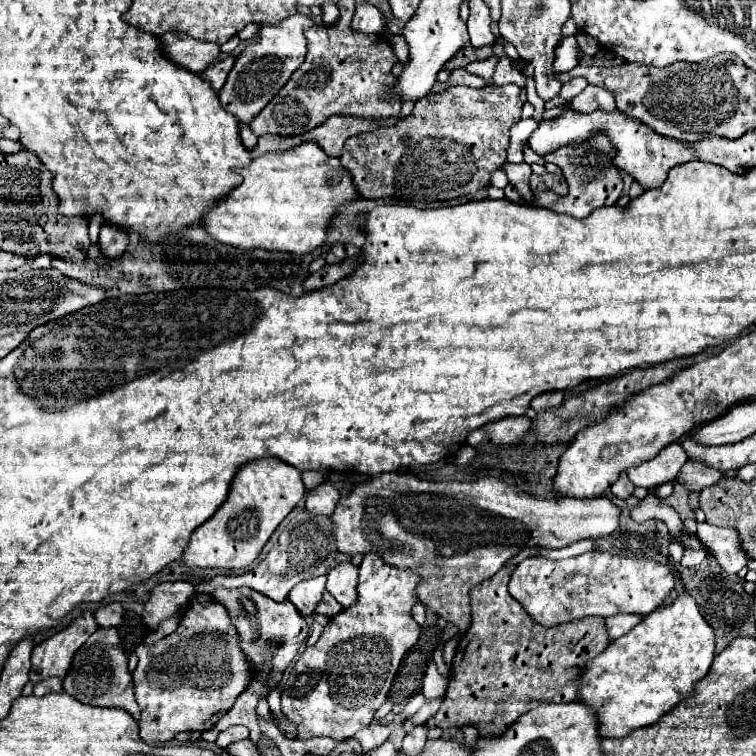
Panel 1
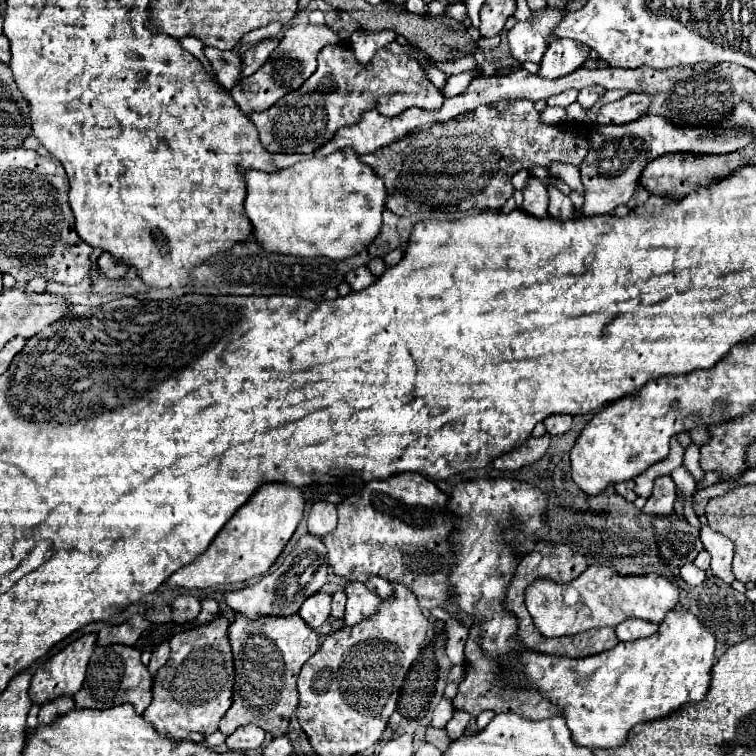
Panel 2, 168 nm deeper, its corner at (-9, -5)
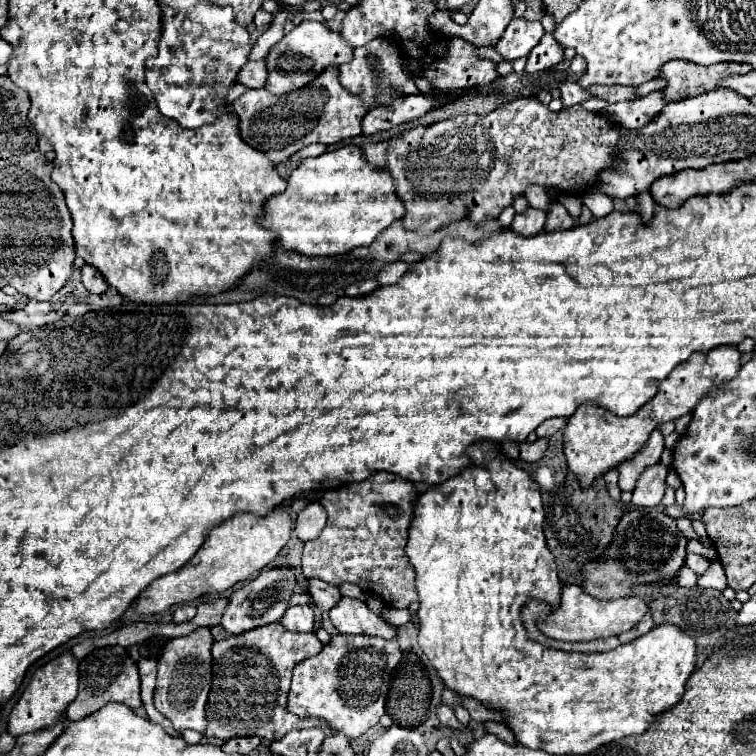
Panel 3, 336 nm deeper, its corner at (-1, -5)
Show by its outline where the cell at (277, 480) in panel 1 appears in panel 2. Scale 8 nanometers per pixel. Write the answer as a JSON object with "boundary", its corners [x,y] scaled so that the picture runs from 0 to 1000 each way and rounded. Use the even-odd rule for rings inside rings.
{"boundary":[[[349,640],[310,683],[296,693],[291,706],[278,717],[259,743],[230,757],[220,775],[225,778],[278,778],[294,772],[325,770],[354,757],[354,751],[373,733],[402,680],[402,656],[394,646],[381,640]]]}

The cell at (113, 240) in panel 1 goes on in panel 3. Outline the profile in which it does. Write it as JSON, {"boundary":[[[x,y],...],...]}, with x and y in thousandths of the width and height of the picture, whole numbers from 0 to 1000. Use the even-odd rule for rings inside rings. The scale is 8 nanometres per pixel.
{"boundary":[[[119,349],[108,352],[108,376],[111,376],[119,386],[127,386],[127,389],[138,389],[138,386],[146,381],[143,373],[138,370],[138,365],[132,362],[132,357],[124,354],[124,352],[119,352]]]}

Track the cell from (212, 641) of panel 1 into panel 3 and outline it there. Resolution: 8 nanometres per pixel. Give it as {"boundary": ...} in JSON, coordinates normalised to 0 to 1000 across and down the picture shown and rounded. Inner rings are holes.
{"boundary":[[[259,831],[249,841],[228,844],[209,873],[209,899],[204,915],[204,934],[212,944],[217,944],[233,966],[259,966],[270,968],[275,960],[272,952],[272,931],[280,905],[280,857],[283,844],[278,831]]]}

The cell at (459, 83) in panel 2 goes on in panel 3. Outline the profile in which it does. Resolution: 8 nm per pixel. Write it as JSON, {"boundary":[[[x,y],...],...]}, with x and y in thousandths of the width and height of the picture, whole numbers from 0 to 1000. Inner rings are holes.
{"boundary":[[[497,50],[497,53],[487,56],[484,61],[468,63],[468,77],[460,85],[450,87],[450,111],[455,116],[460,116],[463,122],[476,124],[484,132],[487,143],[508,138],[511,127],[516,127],[519,116],[529,119],[532,124],[558,124],[550,116],[550,111],[532,95],[526,69],[508,50]]]}

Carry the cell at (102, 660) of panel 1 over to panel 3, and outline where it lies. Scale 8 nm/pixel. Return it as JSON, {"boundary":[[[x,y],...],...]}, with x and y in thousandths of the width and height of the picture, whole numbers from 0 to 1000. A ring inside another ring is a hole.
{"boundary":[[[161,854],[130,857],[106,876],[106,915],[103,915],[101,926],[90,931],[87,950],[95,955],[106,952],[106,950],[132,939],[143,929],[161,929],[175,939],[188,934],[183,884],[180,884],[180,876],[169,868],[167,857],[161,857]]]}

